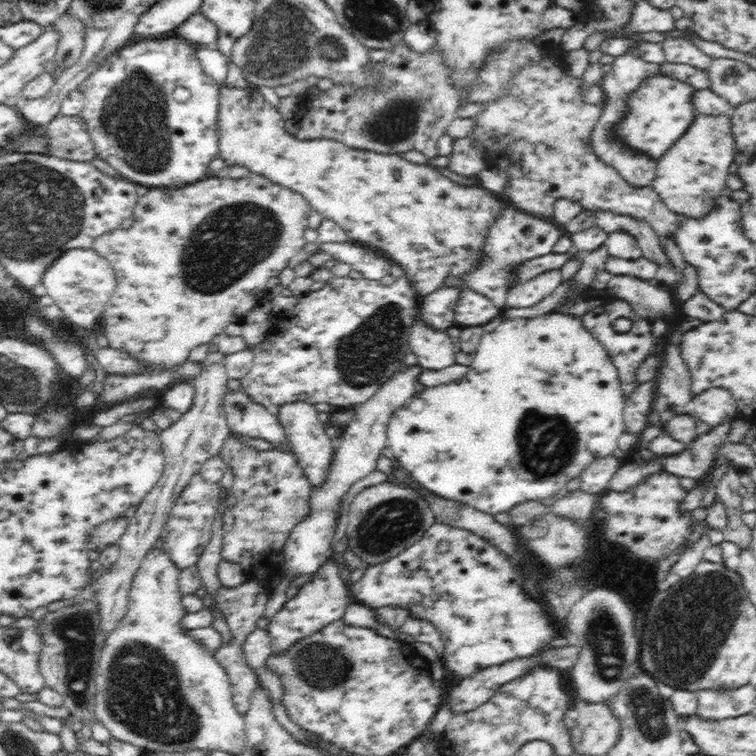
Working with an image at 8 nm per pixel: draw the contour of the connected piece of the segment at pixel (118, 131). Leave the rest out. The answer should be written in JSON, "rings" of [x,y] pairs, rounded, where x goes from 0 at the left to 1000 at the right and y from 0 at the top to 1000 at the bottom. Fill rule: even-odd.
{"rings":[[[222,48],[214,52],[190,50],[175,61],[161,61],[143,74],[135,85],[122,95],[106,115],[106,122],[110,126],[111,136],[104,153],[114,163],[119,183],[123,188],[124,200],[138,214],[143,214],[160,235],[171,238],[185,246],[196,249],[238,249],[270,238],[280,231],[278,225],[278,214],[288,206],[288,124],[291,112],[278,103],[267,91],[265,78],[257,70],[257,58],[246,53],[241,53],[235,48]]]}

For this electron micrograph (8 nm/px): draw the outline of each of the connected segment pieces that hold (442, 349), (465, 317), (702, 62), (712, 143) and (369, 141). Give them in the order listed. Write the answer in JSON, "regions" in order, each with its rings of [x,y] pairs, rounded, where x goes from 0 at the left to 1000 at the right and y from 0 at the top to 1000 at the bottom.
{"regions":[[[[553,418],[549,429],[545,431],[540,452],[544,466],[550,470],[553,483],[558,487],[585,489],[585,487],[593,487],[604,481],[602,474],[604,459],[602,451],[593,446],[587,438],[574,438],[574,435],[566,434],[566,430],[558,425],[556,418]]],[[[593,365],[587,370],[591,381],[608,384],[608,394],[603,402],[602,427],[607,433],[640,431],[664,417],[663,410],[653,406],[653,401],[638,389],[614,378],[608,368]]],[[[881,50],[874,57],[881,82],[889,85],[913,85],[918,90],[935,91],[942,82],[939,74],[930,70],[921,60],[899,50]]],[[[967,151],[921,152],[910,172],[869,212],[868,233],[860,246],[889,280],[918,290],[934,286],[946,274],[946,262],[960,254],[960,235],[967,231],[966,217],[971,214],[974,196],[968,167]]],[[[533,57],[529,60],[524,60],[520,62],[521,66],[516,65],[516,71],[508,77],[508,79],[495,83],[493,93],[496,95],[501,95],[504,98],[504,106],[507,106],[505,114],[503,116],[497,116],[497,119],[483,119],[474,118],[471,114],[466,114],[463,111],[442,111],[435,119],[431,122],[425,122],[421,127],[415,130],[409,130],[401,134],[401,139],[403,142],[403,148],[401,153],[392,157],[393,172],[390,181],[394,185],[418,185],[423,183],[434,183],[442,184],[463,196],[471,196],[474,198],[487,198],[489,201],[501,201],[503,204],[524,204],[530,205],[534,201],[540,201],[540,198],[553,198],[553,201],[558,201],[561,205],[566,206],[566,209],[574,209],[579,206],[577,198],[577,187],[585,177],[590,176],[591,168],[595,161],[604,156],[603,147],[607,144],[606,140],[611,138],[611,132],[614,128],[610,127],[610,119],[604,116],[601,111],[595,110],[595,101],[598,101],[599,95],[595,94],[595,89],[590,86],[590,78],[587,78],[587,73],[585,73],[585,67],[579,61],[570,62],[569,67],[546,67],[538,58]]]]}

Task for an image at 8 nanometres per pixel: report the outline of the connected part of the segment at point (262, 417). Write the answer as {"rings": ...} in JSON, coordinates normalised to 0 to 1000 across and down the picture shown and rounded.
{"rings":[[[319,512],[313,517],[299,513],[294,541],[300,550],[303,566],[308,574],[352,582],[361,590],[385,598],[373,561],[365,549],[345,534],[339,534]]]}

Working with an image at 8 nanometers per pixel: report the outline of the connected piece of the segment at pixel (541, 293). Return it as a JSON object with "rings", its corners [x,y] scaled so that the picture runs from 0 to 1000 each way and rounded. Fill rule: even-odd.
{"rings":[[[728,357],[728,360],[712,362],[712,365],[688,374],[680,381],[672,382],[669,405],[698,407],[712,403],[729,392],[741,376],[745,376],[741,357]]]}

